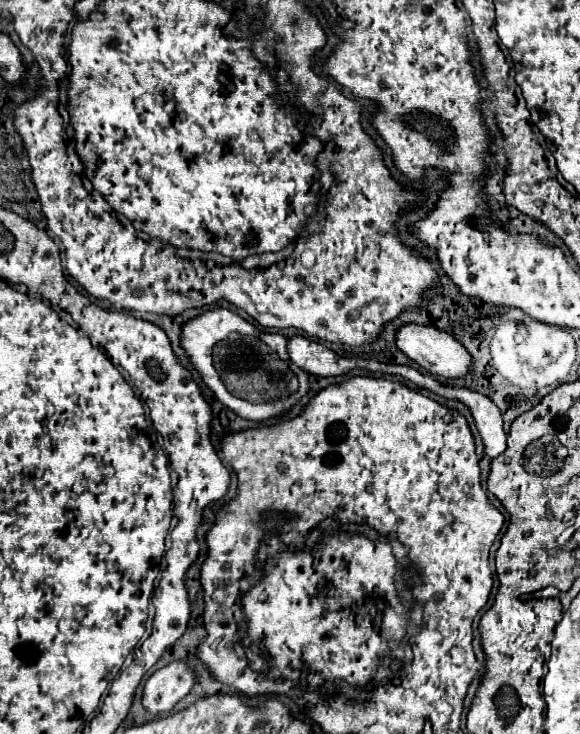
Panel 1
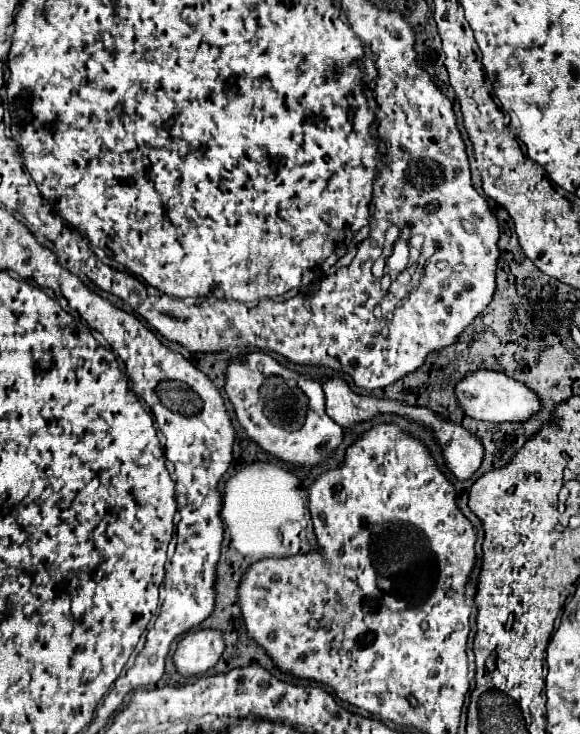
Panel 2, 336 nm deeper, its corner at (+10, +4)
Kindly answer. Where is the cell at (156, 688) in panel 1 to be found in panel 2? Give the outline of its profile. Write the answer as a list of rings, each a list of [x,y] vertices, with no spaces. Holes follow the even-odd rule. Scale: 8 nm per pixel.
[[[198,630],[190,632],[178,642],[178,648],[172,656],[178,674],[192,678],[210,670],[220,654],[224,652],[224,640],[218,630]]]

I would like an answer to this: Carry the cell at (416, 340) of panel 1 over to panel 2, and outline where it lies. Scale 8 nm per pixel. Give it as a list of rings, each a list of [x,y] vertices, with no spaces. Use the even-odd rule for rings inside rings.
[[[484,368],[466,374],[454,386],[454,394],[466,416],[476,420],[488,420],[488,422],[524,422],[540,408],[538,396],[532,390],[528,390],[522,382],[502,372],[484,370]]]

